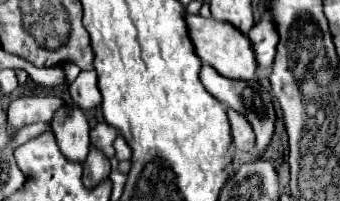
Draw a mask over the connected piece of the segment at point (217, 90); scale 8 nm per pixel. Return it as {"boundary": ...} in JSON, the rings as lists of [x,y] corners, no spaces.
{"boundary":[[[203,64],[201,66],[201,74],[199,74],[203,86],[221,102],[225,102],[227,108],[233,108],[237,112],[241,112],[251,124],[253,124],[253,130],[255,130],[255,136],[257,136],[257,154],[261,154],[271,136],[273,136],[273,128],[275,128],[275,110],[273,110],[273,104],[271,104],[271,94],[267,90],[261,88],[259,82],[245,82],[245,80],[231,80],[231,78],[225,78],[221,76],[217,70],[213,70],[209,64]]]}

